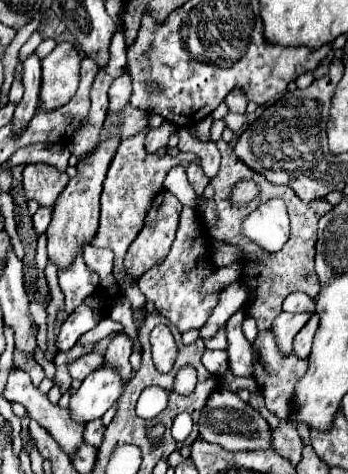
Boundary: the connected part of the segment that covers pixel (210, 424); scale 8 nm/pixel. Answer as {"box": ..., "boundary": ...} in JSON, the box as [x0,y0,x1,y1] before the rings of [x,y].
{"box":[199,384,273,452],"boundary":[[[221,384],[221,390],[209,398],[207,408],[199,418],[201,438],[213,444],[223,446],[229,452],[253,452],[253,450],[269,450],[273,448],[273,432],[269,430],[269,422],[261,418],[261,414],[249,404],[241,402],[241,398]]]}

